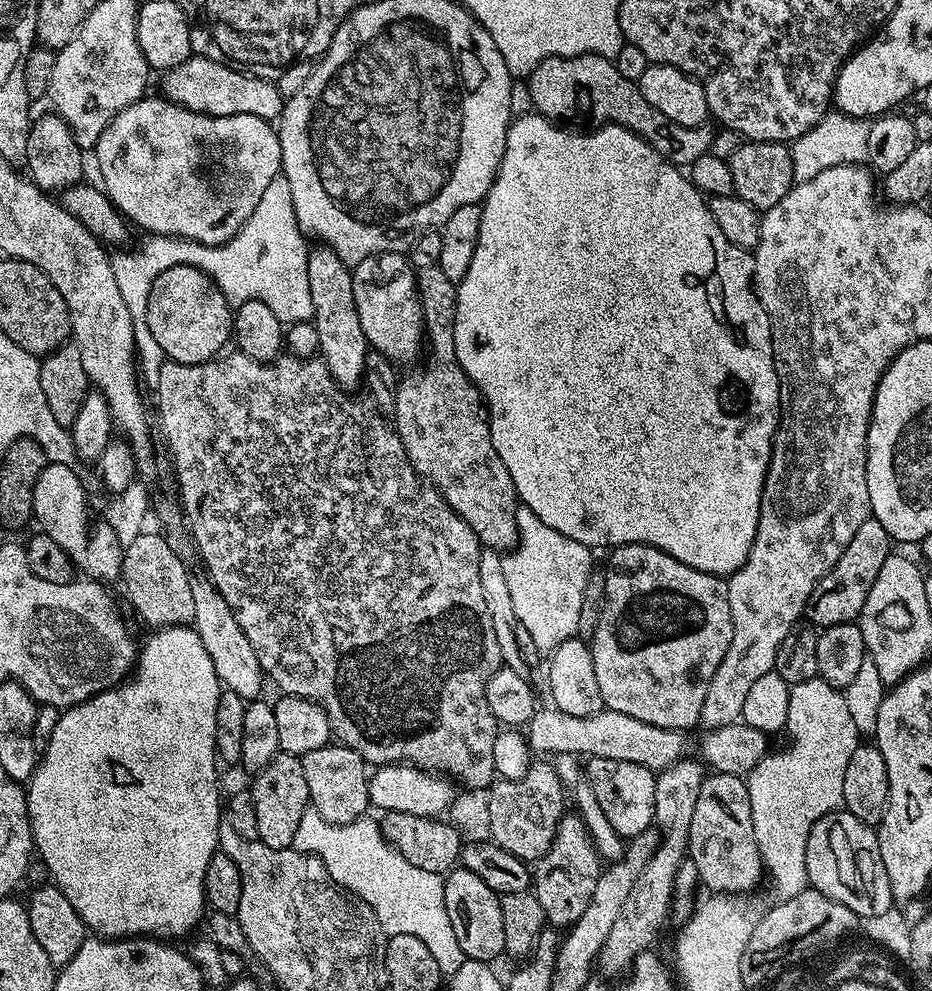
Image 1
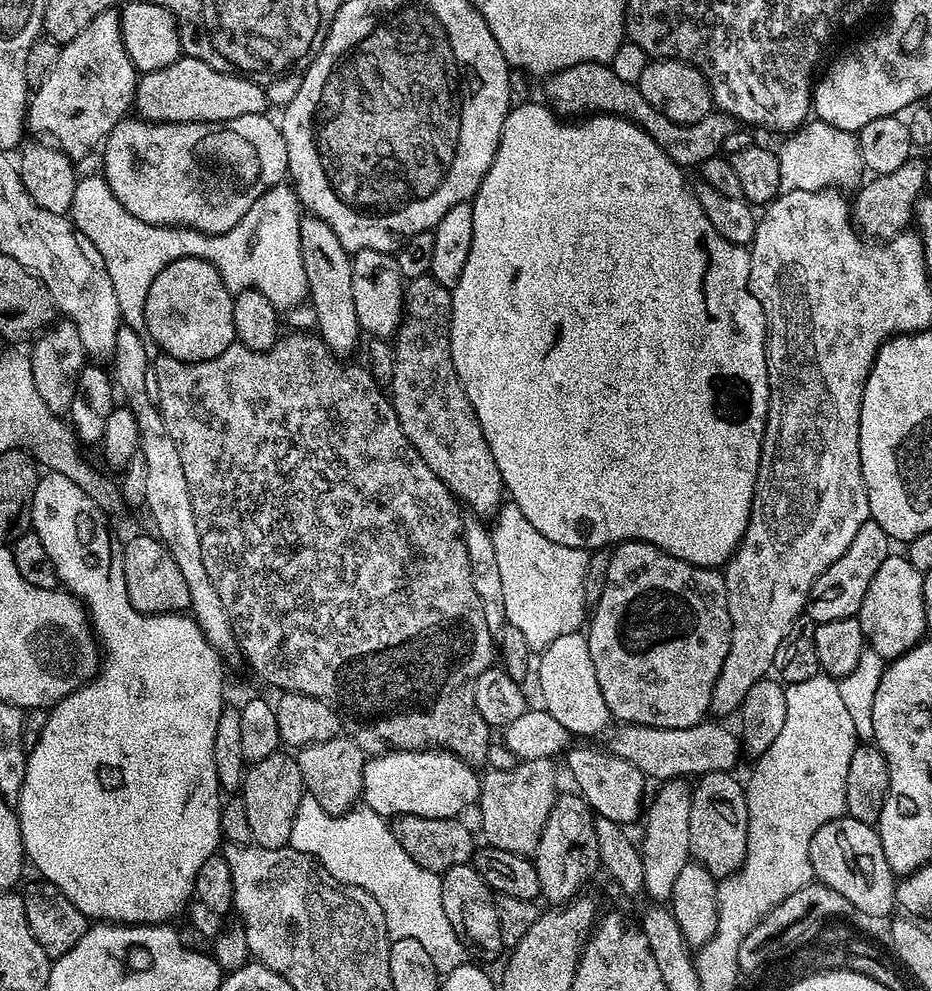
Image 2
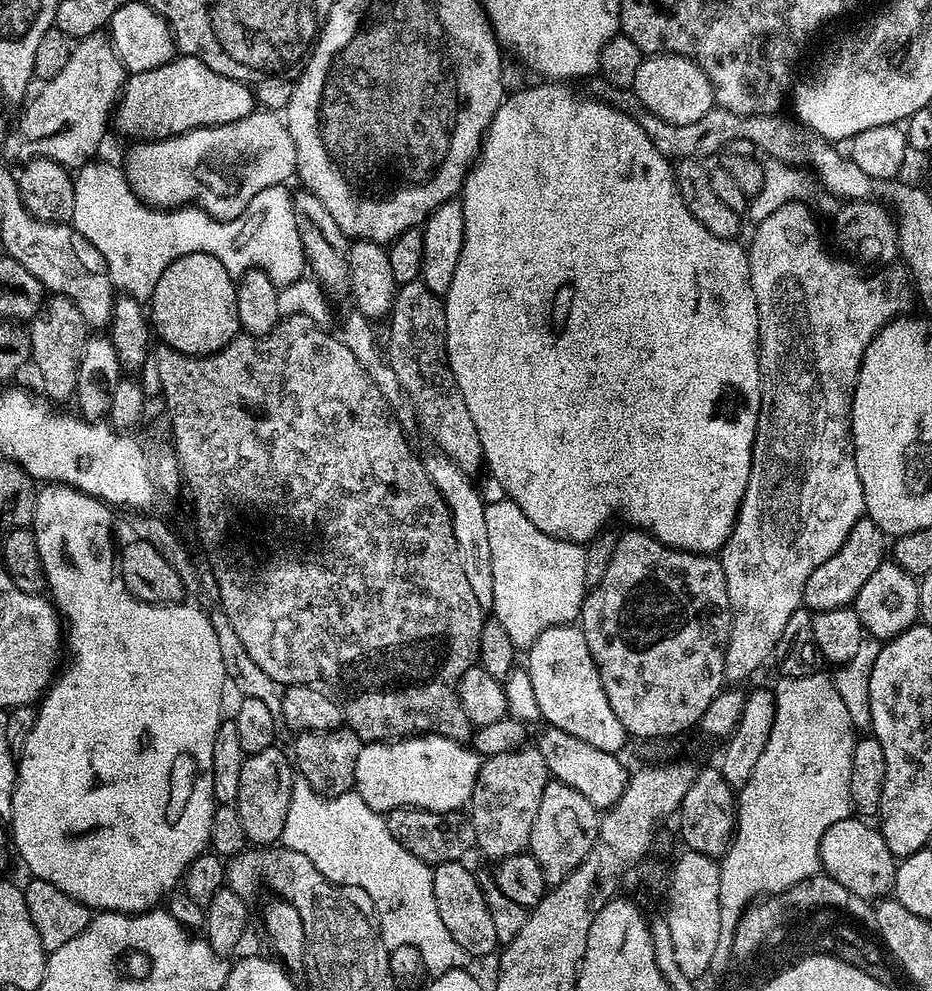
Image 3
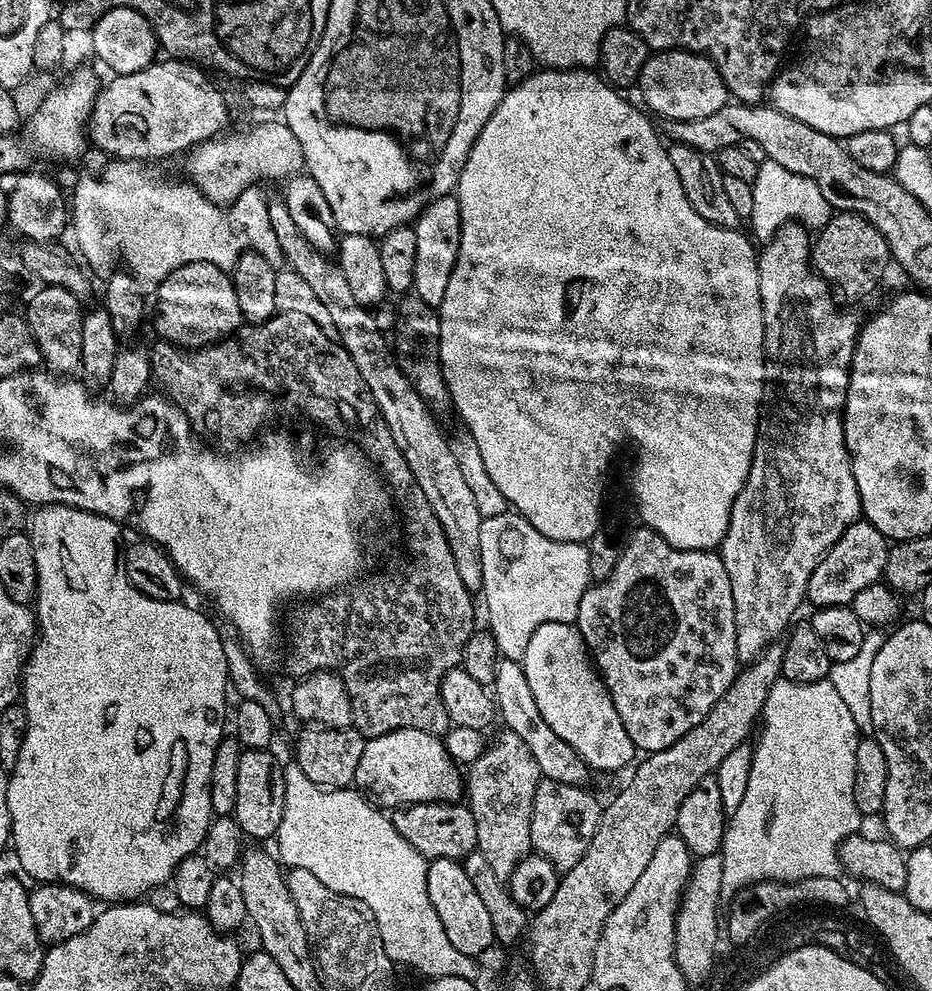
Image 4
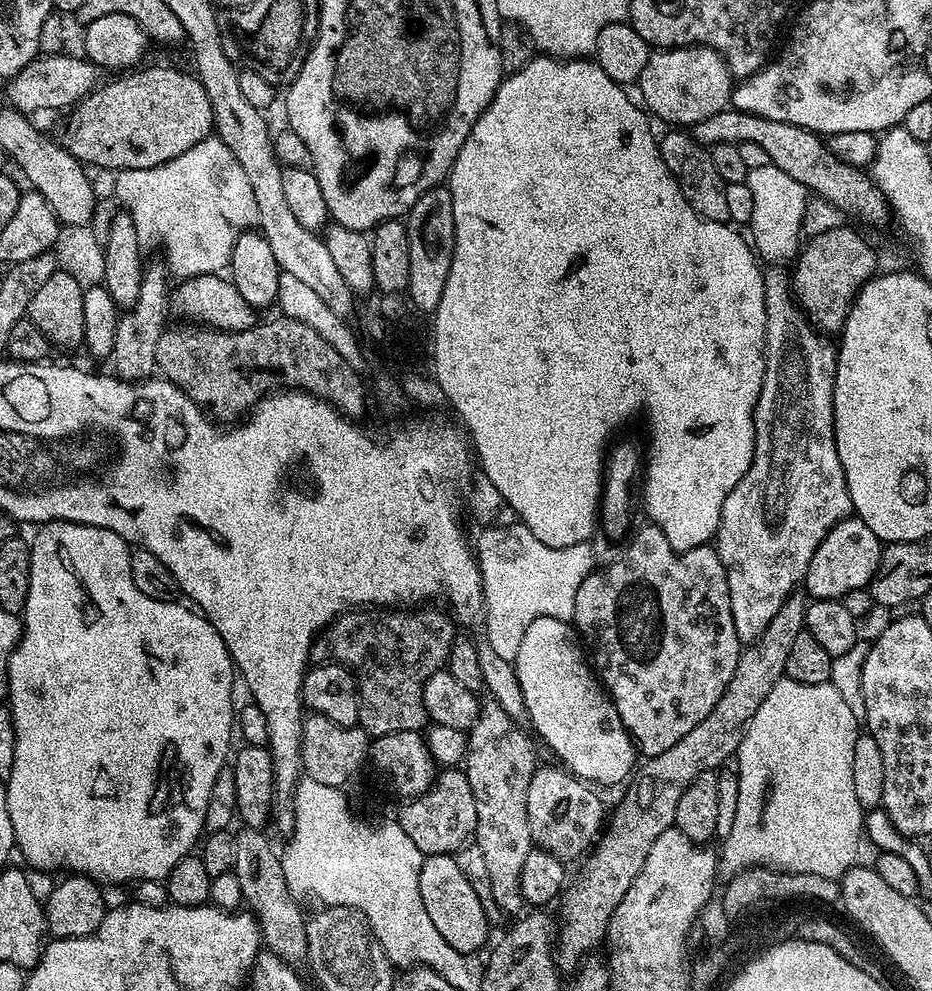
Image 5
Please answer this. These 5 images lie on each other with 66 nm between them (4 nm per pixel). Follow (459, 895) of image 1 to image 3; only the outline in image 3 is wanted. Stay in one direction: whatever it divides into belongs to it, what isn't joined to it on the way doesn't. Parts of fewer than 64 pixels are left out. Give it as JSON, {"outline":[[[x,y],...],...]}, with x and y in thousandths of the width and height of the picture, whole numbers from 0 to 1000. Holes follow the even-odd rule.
{"outline":[[[488,868],[469,872],[464,876],[466,910],[470,910],[470,922],[474,922],[474,931],[479,933],[479,938],[483,938],[483,947],[487,947],[487,951],[491,951],[491,955],[496,955],[496,959],[503,966],[524,965],[534,957],[530,929],[526,927],[521,906],[511,889],[511,880],[502,877],[500,873],[501,871]]]}

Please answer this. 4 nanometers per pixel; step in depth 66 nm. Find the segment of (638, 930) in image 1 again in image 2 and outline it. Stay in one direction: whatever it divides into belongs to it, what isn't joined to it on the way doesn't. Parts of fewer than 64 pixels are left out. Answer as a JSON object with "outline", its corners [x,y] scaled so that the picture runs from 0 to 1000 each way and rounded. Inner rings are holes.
{"outline":[[[734,785],[714,787],[707,792],[704,804],[698,807],[693,815],[695,828],[691,831],[691,849],[686,849],[685,859],[689,866],[689,882],[691,883],[691,900],[700,903],[704,910],[712,910],[721,903],[721,895],[727,880],[740,870],[740,809],[742,808],[742,795],[739,788]]]}

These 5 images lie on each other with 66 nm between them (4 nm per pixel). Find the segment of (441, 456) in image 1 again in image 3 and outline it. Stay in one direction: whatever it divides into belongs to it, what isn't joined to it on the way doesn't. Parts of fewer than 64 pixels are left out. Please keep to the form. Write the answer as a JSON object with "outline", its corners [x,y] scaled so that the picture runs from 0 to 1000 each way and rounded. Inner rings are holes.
{"outline":[[[450,282],[439,287],[431,287],[426,290],[425,298],[421,300],[421,313],[415,320],[416,326],[416,351],[414,347],[414,358],[418,365],[418,373],[423,373],[423,377],[427,377],[427,385],[429,386],[429,394],[432,403],[438,403],[438,408],[442,411],[442,416],[446,419],[446,424],[451,427],[451,432],[460,440],[461,443],[468,447],[467,451],[475,456],[477,460],[482,460],[487,467],[491,469],[501,478],[510,478],[514,472],[519,468],[519,459],[517,458],[517,446],[513,446],[513,434],[509,434],[509,422],[504,422],[504,414],[500,414],[500,406],[496,406],[496,398],[491,394],[491,390],[485,380],[485,374],[481,368],[481,342],[479,341],[479,317],[476,316],[476,304],[473,300],[467,299],[459,290],[456,289],[455,284]]]}

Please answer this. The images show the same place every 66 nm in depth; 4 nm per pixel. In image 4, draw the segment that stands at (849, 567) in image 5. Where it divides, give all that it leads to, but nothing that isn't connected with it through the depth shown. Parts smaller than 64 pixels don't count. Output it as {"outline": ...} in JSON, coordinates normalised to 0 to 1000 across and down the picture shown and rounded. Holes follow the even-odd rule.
{"outline":[[[924,523],[908,531],[903,543],[899,543],[899,547],[891,551],[891,555],[881,563],[878,571],[873,571],[873,579],[869,579],[867,588],[866,608],[871,608],[876,614],[913,610],[914,604],[922,597],[947,582],[954,552],[953,542],[947,541],[932,525]]]}

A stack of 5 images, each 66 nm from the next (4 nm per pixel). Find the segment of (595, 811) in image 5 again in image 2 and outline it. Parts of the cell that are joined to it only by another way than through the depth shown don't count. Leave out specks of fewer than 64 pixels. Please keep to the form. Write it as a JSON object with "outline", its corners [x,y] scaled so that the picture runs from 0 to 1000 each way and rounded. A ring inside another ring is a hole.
{"outline":[[[598,802],[590,823],[582,834],[582,846],[573,861],[573,871],[577,878],[579,904],[588,907],[592,914],[604,914],[623,903],[627,891],[635,884],[635,879],[644,876],[644,863],[637,842],[637,821],[626,803]]]}

